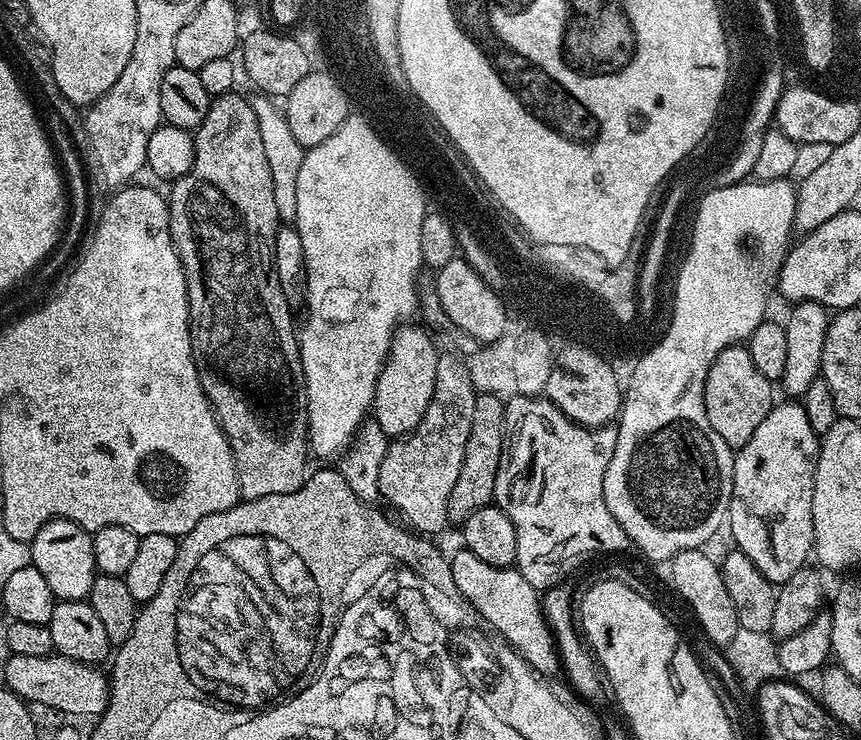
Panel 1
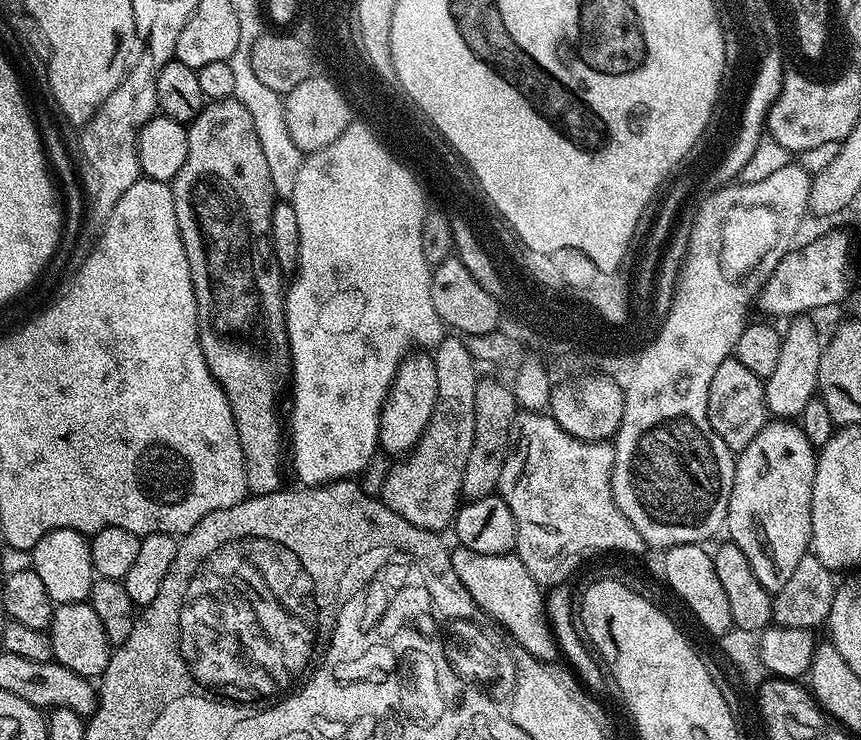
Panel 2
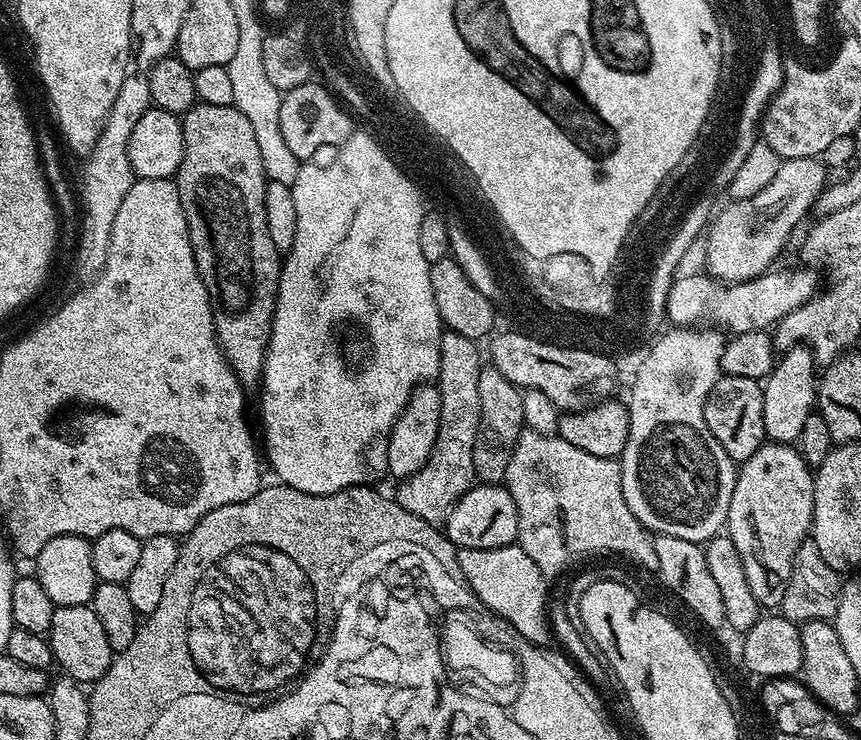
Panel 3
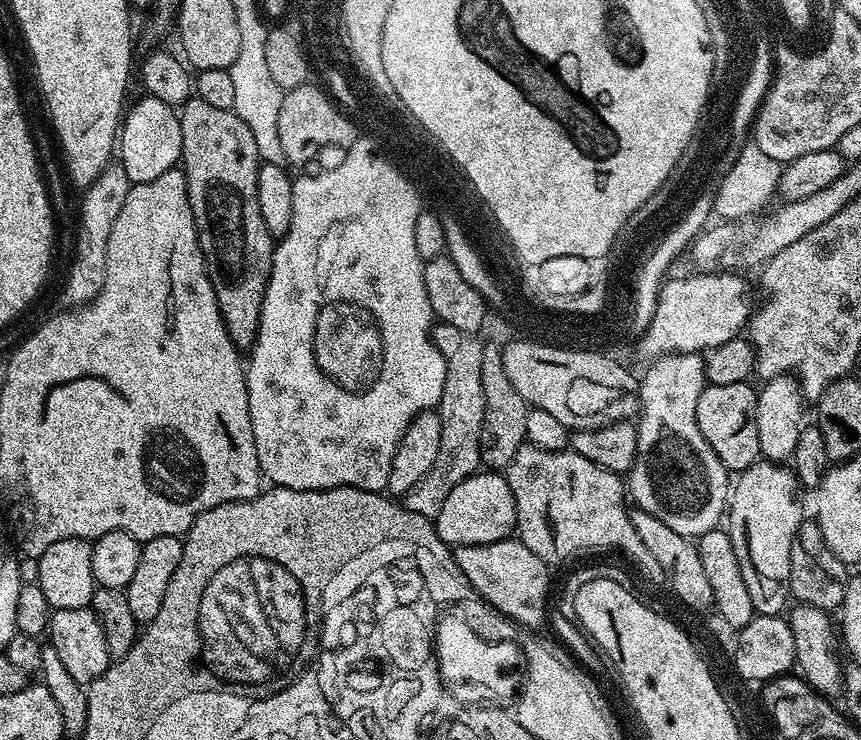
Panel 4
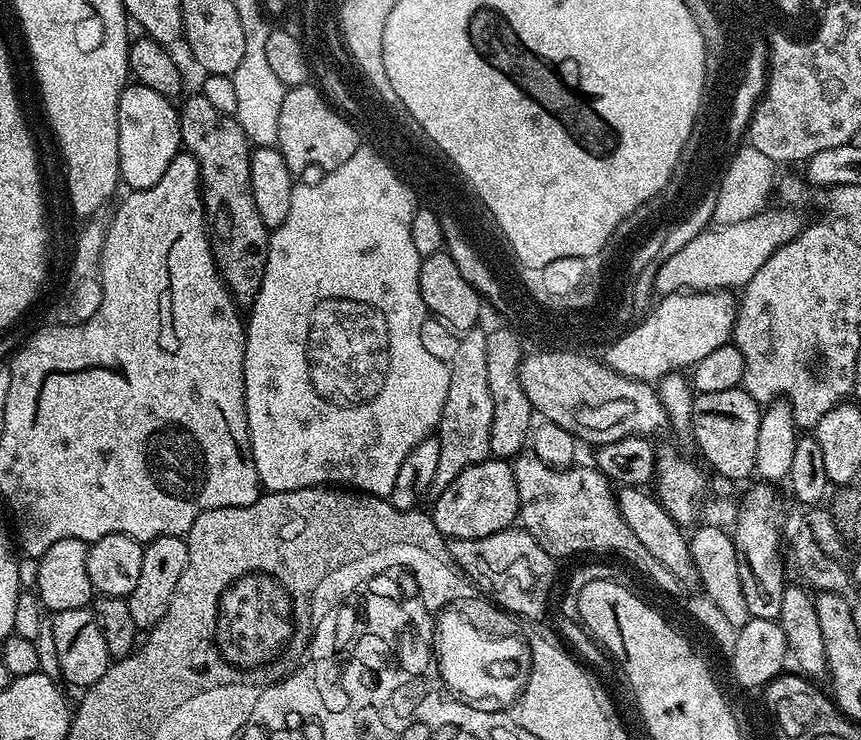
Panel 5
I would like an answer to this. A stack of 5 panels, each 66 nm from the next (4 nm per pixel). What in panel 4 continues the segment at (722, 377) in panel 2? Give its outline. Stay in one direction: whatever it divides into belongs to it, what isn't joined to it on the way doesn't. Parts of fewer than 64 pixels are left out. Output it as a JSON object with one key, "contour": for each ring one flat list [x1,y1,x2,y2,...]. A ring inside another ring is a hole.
{"contour":[[733,382,731,386,708,384,698,398,698,410,696,411,698,430,702,430,702,438,706,438,706,442,710,442,710,446,714,450,714,454,718,454,722,466,732,474,746,471,751,464,761,459,760,447,758,446,758,422,756,421,757,389,751,388,752,386,748,382]]}

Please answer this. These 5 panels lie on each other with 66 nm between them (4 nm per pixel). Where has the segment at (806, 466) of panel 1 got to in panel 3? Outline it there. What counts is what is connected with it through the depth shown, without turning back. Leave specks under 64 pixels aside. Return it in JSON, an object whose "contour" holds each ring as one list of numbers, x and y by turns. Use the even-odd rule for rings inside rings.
{"contour":[[765,442,760,445,758,451,750,454,750,458,739,465,736,473,736,485,734,494,730,498,730,510,728,511,728,523,726,525,726,535,738,546,738,554,742,554,742,566,746,566,746,582,750,582,750,590,754,593,754,598,760,603,761,609,779,609,783,594,786,591,787,580,790,578,791,567,794,566,794,554,801,543,809,539,812,530,812,511,814,510,814,472,813,469,801,458,792,444,777,444,775,442]]}

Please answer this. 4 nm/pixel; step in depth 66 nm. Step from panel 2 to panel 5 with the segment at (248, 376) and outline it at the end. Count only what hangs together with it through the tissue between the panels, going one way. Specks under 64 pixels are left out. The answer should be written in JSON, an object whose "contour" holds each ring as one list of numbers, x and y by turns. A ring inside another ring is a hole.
{"contour":[[202,94,192,96,183,105,179,105,180,143,183,151,189,152,198,162,200,171,200,197,204,199,204,222,208,226,208,241,224,279,224,285,232,291,232,298,237,305,251,305,252,299,262,286,262,278,266,270,266,254,268,253,268,237,270,229,262,222,258,214,258,206,254,206,254,194,250,190,250,158,253,145,248,143,242,126,235,116,222,114,222,110,214,110,210,102]]}

